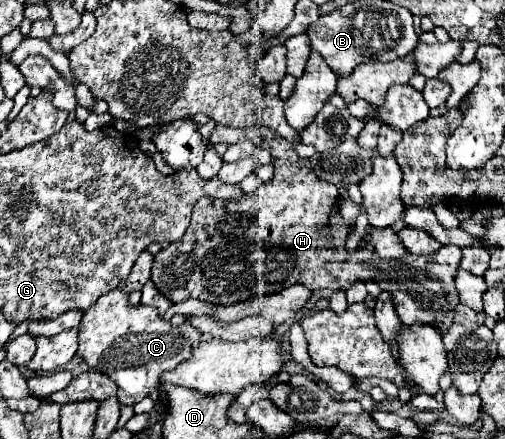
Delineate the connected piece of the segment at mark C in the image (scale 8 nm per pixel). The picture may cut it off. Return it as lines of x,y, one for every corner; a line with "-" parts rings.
122,289
102,295
96,305
84,313
78,329
78,355
92,369
108,375
118,385
118,401
122,405
134,405
146,395
152,395
160,373
188,361
192,351
202,343
202,333
190,323
190,319
174,327
160,319
154,307
130,305
128,295

